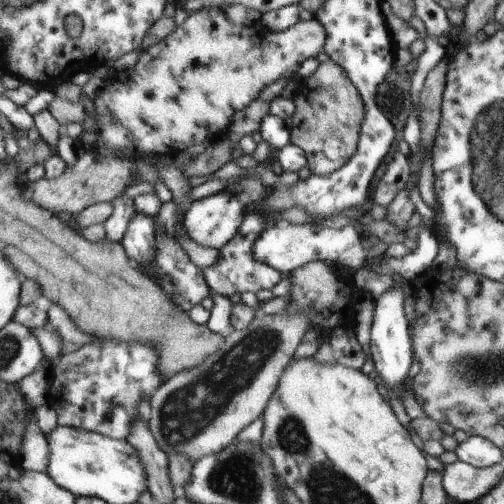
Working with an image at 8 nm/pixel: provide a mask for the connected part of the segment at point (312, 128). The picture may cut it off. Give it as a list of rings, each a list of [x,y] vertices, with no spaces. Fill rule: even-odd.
[[[329,60],[322,62],[319,68],[305,79],[303,90],[299,90],[303,95],[295,99],[295,114],[287,124],[292,134],[290,142],[305,150],[308,167],[322,177],[331,176],[335,171],[343,168],[356,151],[355,146],[358,146],[363,104],[358,89],[353,88],[353,85],[346,69],[339,66],[339,63]],[[333,144],[337,144],[341,150],[339,152],[331,150],[329,156],[327,148],[337,148]]]

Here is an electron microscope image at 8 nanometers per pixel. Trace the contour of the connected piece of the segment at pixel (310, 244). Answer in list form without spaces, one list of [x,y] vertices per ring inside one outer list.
[[[283,219],[258,236],[254,244],[254,256],[257,260],[270,264],[279,272],[291,274],[296,268],[313,261],[331,260],[336,265],[347,266],[349,270],[360,270],[367,264],[369,243],[363,241],[361,227],[349,224],[342,228],[323,228],[316,224],[292,224]]]

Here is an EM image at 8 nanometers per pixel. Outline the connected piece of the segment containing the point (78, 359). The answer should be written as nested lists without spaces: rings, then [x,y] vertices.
[[[91,337],[92,344],[83,348],[68,349],[54,363],[51,405],[57,409],[58,424],[64,427],[75,427],[92,433],[125,441],[130,435],[134,420],[138,419],[137,404],[141,394],[149,398],[167,382],[158,368],[158,353],[150,345],[139,343],[118,343],[104,337]]]

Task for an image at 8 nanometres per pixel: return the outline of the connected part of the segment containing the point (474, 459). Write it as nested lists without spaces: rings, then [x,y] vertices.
[[[471,435],[454,450],[459,461],[482,469],[500,463],[501,449],[481,435]]]

